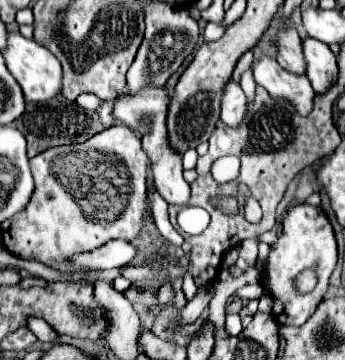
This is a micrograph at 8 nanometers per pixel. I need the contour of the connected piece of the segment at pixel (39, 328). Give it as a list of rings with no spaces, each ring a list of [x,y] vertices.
[[[31,317],[27,327],[29,327],[29,329],[35,333],[35,337],[37,337],[39,341],[43,341],[43,343],[55,343],[55,341],[59,341],[59,335],[57,335],[57,333],[53,331],[53,327],[51,327],[47,321],[43,321],[43,319]]]

